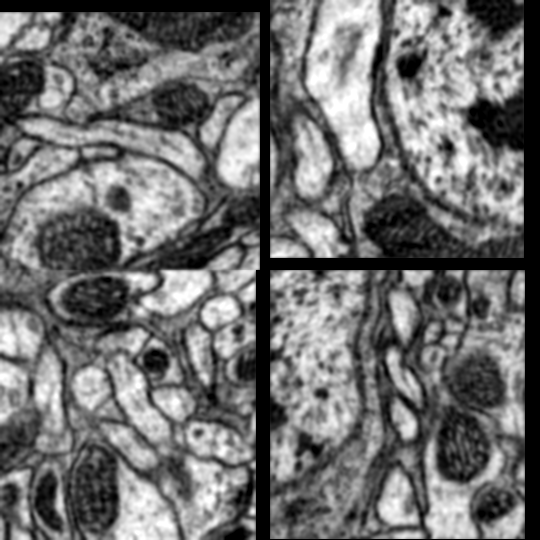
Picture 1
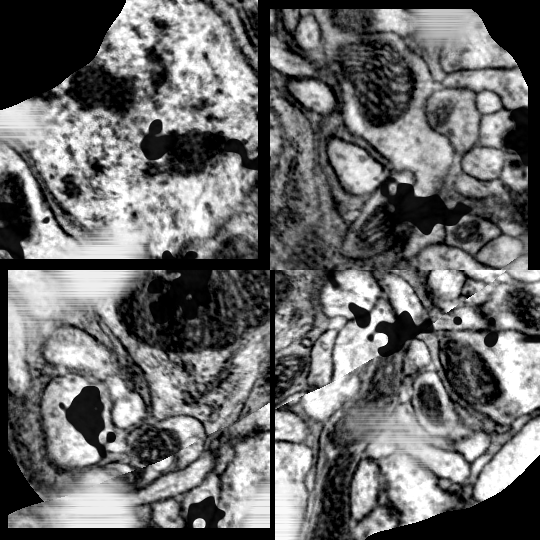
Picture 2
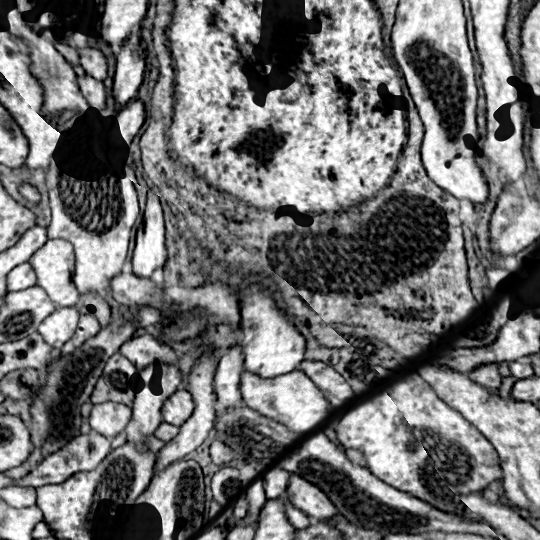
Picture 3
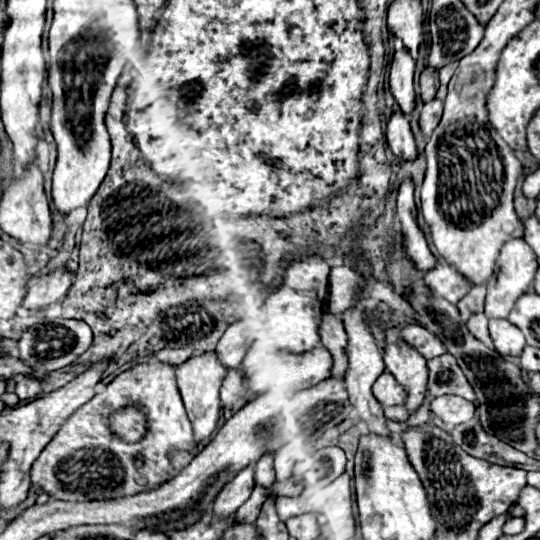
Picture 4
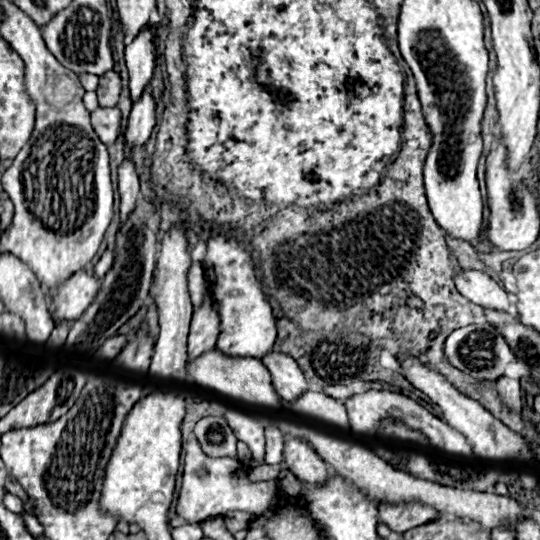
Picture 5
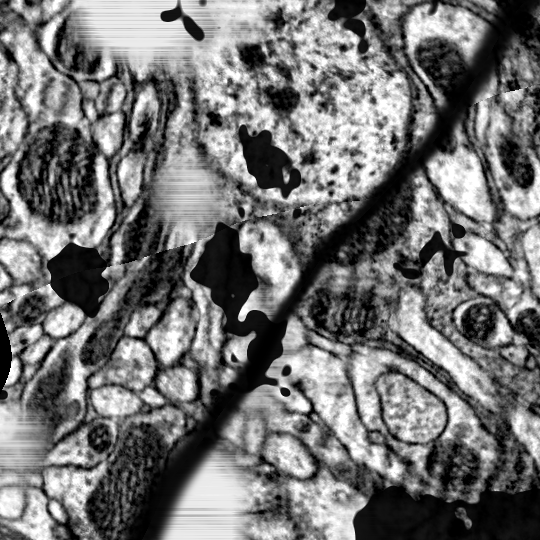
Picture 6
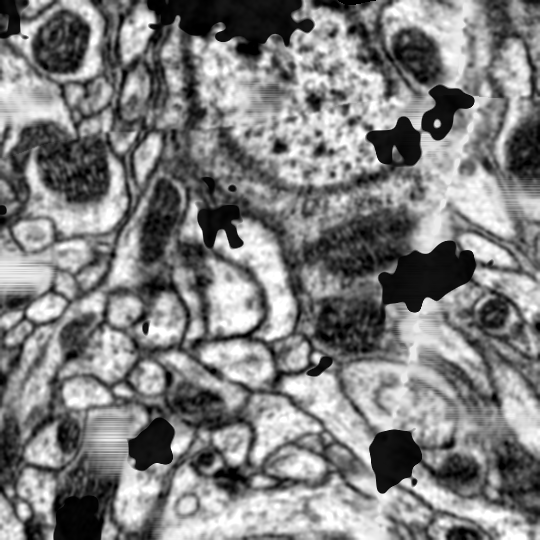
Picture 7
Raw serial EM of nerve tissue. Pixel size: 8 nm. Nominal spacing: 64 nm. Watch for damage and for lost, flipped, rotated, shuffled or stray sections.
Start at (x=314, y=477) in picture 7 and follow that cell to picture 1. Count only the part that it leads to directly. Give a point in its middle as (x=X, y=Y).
(x=224, y=264)

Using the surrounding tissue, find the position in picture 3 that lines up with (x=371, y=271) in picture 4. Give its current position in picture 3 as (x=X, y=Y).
(x=192, y=276)

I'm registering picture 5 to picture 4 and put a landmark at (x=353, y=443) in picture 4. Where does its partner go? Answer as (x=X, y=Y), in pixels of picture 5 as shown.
(x=186, y=415)

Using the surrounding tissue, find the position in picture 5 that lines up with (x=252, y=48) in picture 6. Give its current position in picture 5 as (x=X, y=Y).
(x=252, y=45)

